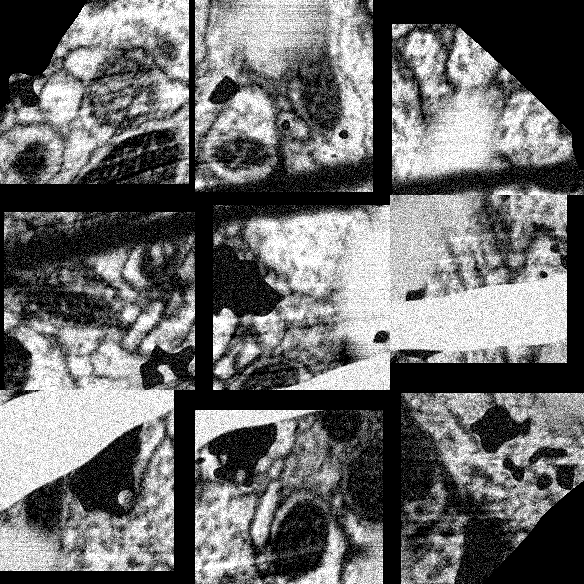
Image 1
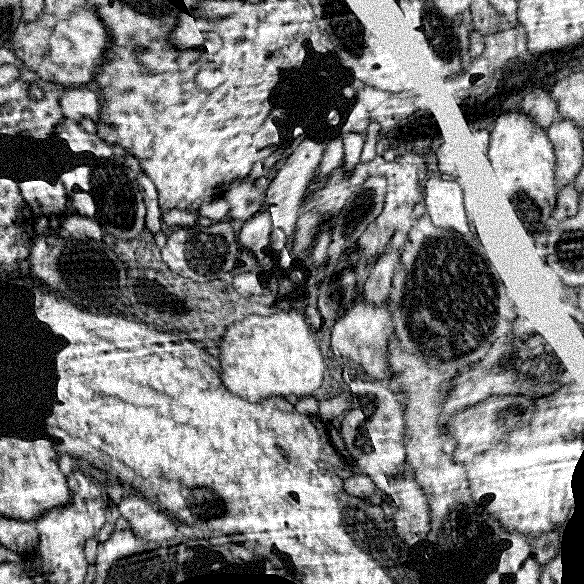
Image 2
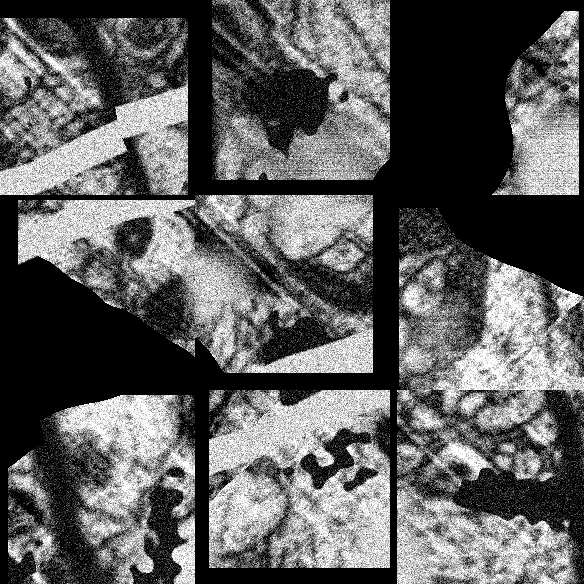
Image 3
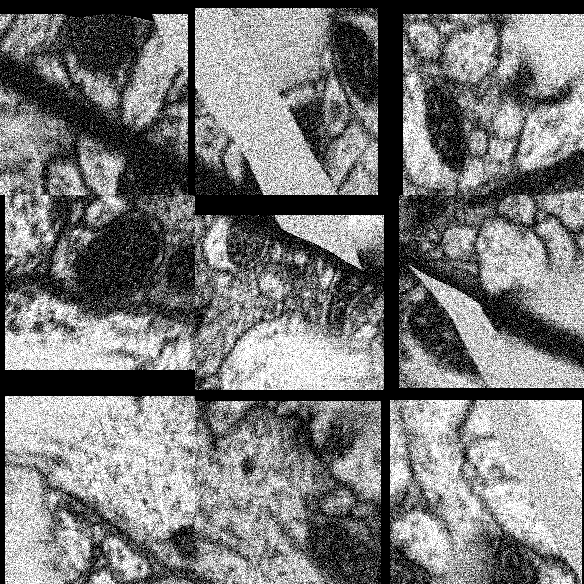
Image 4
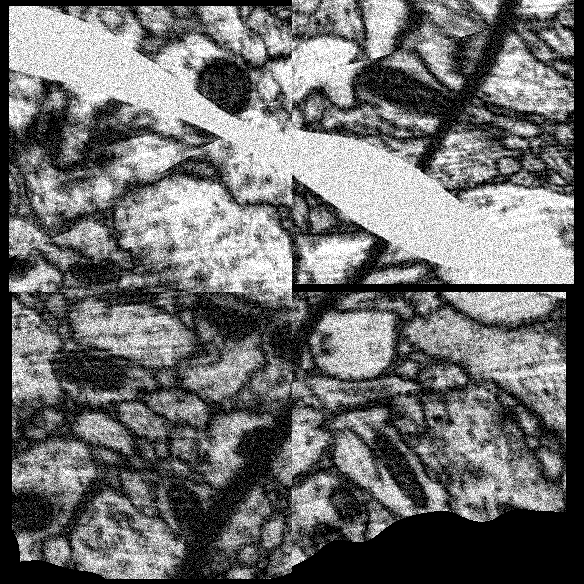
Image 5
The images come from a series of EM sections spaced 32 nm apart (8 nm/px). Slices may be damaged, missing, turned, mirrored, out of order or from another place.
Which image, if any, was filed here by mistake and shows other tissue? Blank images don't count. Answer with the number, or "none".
5

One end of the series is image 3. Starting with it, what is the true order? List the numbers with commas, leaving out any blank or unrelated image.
3, 2, 1, 4

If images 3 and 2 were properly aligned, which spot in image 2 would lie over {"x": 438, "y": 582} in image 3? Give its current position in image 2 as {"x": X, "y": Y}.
{"x": 225, "y": 34}

